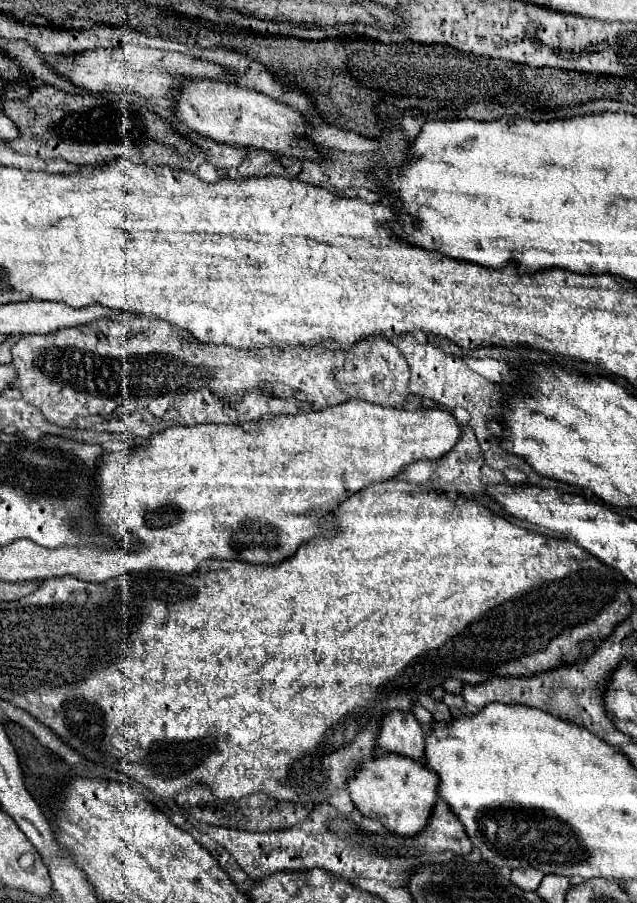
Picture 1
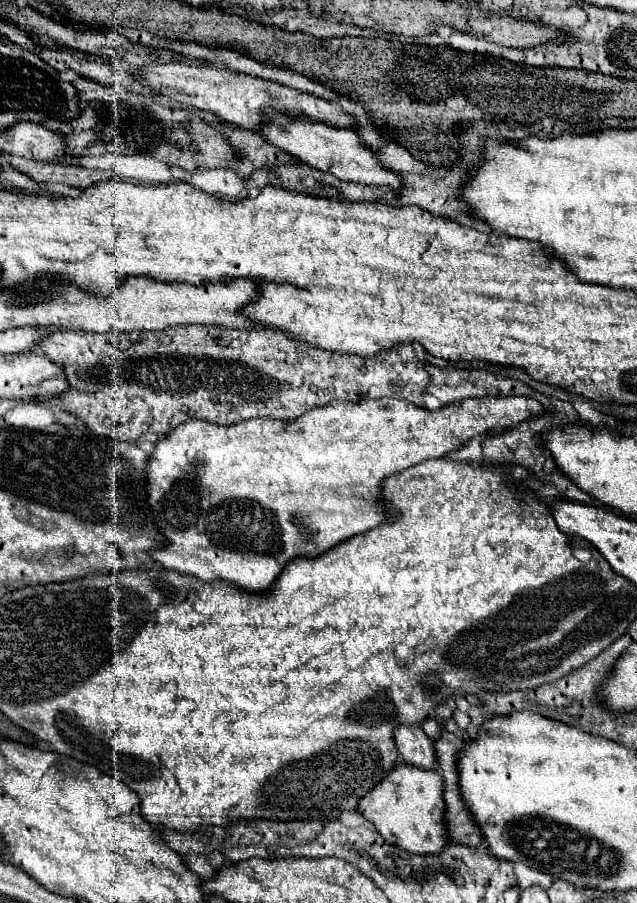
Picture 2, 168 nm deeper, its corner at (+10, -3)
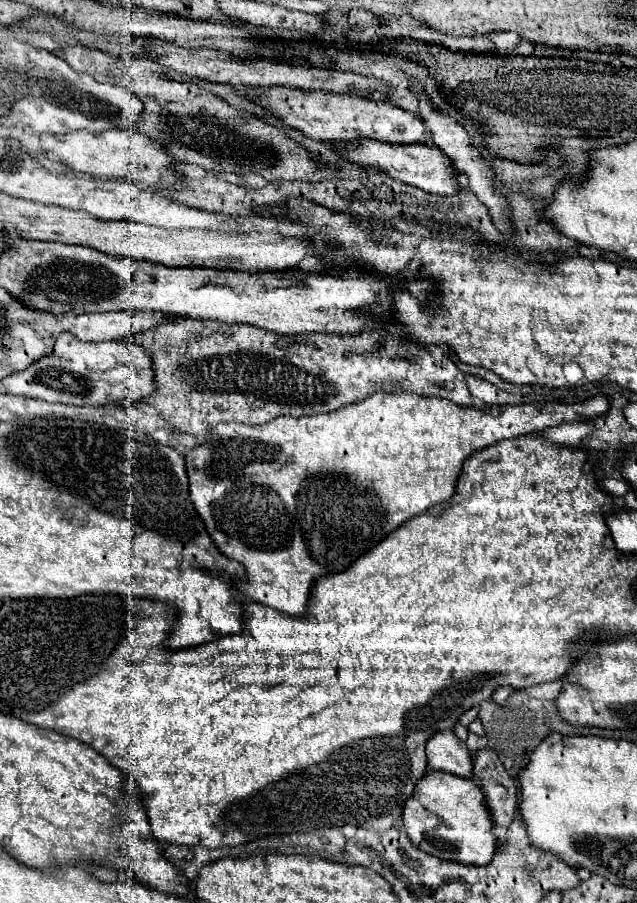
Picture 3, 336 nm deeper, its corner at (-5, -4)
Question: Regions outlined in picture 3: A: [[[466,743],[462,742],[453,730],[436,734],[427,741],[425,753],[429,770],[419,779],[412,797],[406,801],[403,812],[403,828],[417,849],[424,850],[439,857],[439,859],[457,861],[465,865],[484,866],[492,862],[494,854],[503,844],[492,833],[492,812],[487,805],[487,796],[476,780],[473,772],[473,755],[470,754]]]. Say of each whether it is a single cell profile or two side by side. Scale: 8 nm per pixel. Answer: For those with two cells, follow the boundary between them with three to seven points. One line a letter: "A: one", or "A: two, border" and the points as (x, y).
A: two, border (430, 769), (443, 770), (466, 778), (475, 778)

